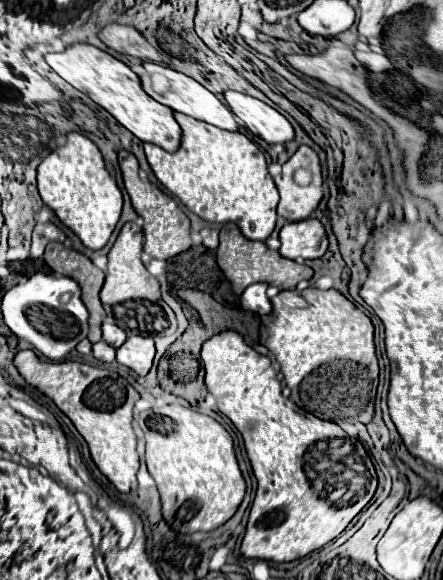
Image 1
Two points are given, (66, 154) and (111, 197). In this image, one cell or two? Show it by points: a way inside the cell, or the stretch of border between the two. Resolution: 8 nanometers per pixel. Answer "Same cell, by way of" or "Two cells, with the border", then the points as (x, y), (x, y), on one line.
Same cell, by way of (72, 152), (72, 171), (105, 188)

